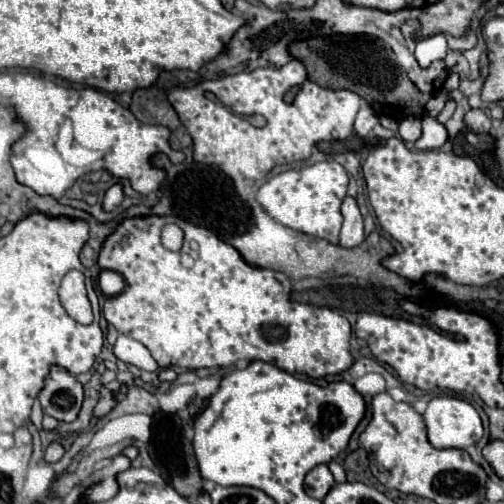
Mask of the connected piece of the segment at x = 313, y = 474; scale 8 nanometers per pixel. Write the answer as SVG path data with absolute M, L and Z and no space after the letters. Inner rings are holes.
M316 465L304 479L304 491L314 499L324 499L324 495L334 487L334 475L328 465Z

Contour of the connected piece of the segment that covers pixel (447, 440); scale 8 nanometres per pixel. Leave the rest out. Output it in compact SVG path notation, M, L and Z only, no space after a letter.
M434 397L424 413L428 439L436 449L466 449L484 433L478 411L464 399Z

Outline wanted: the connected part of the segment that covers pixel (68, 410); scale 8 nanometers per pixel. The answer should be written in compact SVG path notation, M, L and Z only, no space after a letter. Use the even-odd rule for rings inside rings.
M60 365L50 367L50 373L44 379L44 387L38 393L42 411L66 423L78 417L82 397L84 397L82 383L70 371L64 371Z

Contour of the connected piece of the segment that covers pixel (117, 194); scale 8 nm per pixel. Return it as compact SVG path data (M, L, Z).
M114 183L108 191L106 191L106 195L104 195L104 209L106 211L112 211L112 209L116 209L120 203L122 203L122 199L124 199L124 191L122 191L122 185L120 183Z

